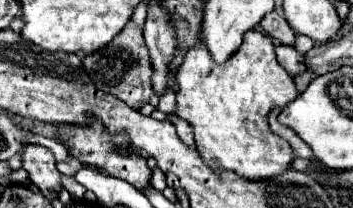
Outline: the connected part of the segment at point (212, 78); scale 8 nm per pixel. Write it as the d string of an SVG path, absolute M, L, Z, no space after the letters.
M249 30L243 36L243 42L227 62L217 64L211 60L211 54L207 46L203 44L201 36L197 36L195 46L191 46L185 52L183 64L177 70L177 82L179 82L179 92L177 92L177 116L187 120L193 126L195 132L195 146L203 154L203 160L209 164L211 160L217 162L219 168L233 170L243 178L249 180L265 180L265 178L275 178L283 170L289 168L293 156L291 146L275 136L269 130L267 124L267 114L271 108L287 106L297 98L297 90L293 84L293 76L277 62L275 58L275 46L269 34L263 34L261 30Z

